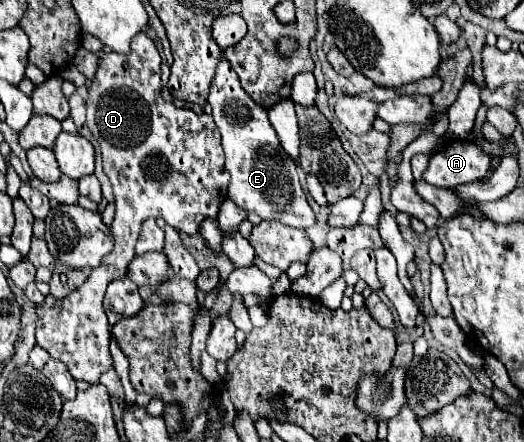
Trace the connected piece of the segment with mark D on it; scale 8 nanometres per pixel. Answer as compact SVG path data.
M144 32L132 38L130 48L132 48L130 54L110 52L100 58L98 72L88 88L88 98L86 98L86 108L88 108L86 122L92 136L100 142L104 174L110 178L112 188L114 188L114 198L116 198L116 216L110 228L114 234L114 248L106 258L102 258L100 266L90 272L88 280L70 296L62 300L54 296L46 296L44 302L36 306L38 344L52 358L64 362L76 380L84 380L88 384L96 384L100 374L112 366L112 356L108 348L110 324L102 308L102 298L104 298L108 282L126 276L128 264L134 258L134 244L138 240L140 224L146 218L162 216L166 224L172 226L174 230L196 234L202 220L218 218L218 210L220 210L220 204L226 200L226 188L230 180L230 174L224 168L224 152L220 146L220 134L210 114L196 114L190 110L182 110L162 98L160 54L154 42Z

